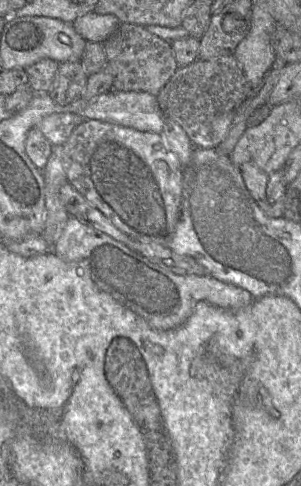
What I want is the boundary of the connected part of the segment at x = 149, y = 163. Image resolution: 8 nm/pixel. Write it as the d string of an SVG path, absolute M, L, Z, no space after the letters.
M84 119L62 145L62 160L67 183L115 227L137 241L167 246L180 215L183 176L179 175L182 164L173 152L167 151L161 134Z

